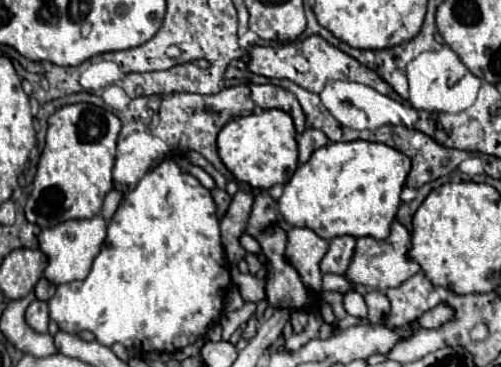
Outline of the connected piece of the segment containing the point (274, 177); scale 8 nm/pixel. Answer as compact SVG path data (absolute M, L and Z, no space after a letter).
M269 109L229 121L217 137L217 149L221 161L235 175L235 179L257 189L271 189L277 183L287 183L287 179L297 169L293 119L279 109Z

